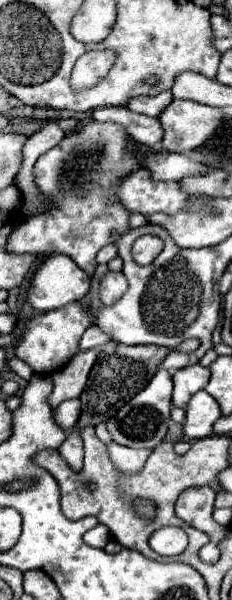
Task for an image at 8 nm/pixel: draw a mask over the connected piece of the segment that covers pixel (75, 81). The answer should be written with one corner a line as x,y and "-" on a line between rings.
102,50
102,52
86,52
86,56
80,56
74,72
72,72
72,88
92,88
98,80
106,76
110,66
114,64
114,52

